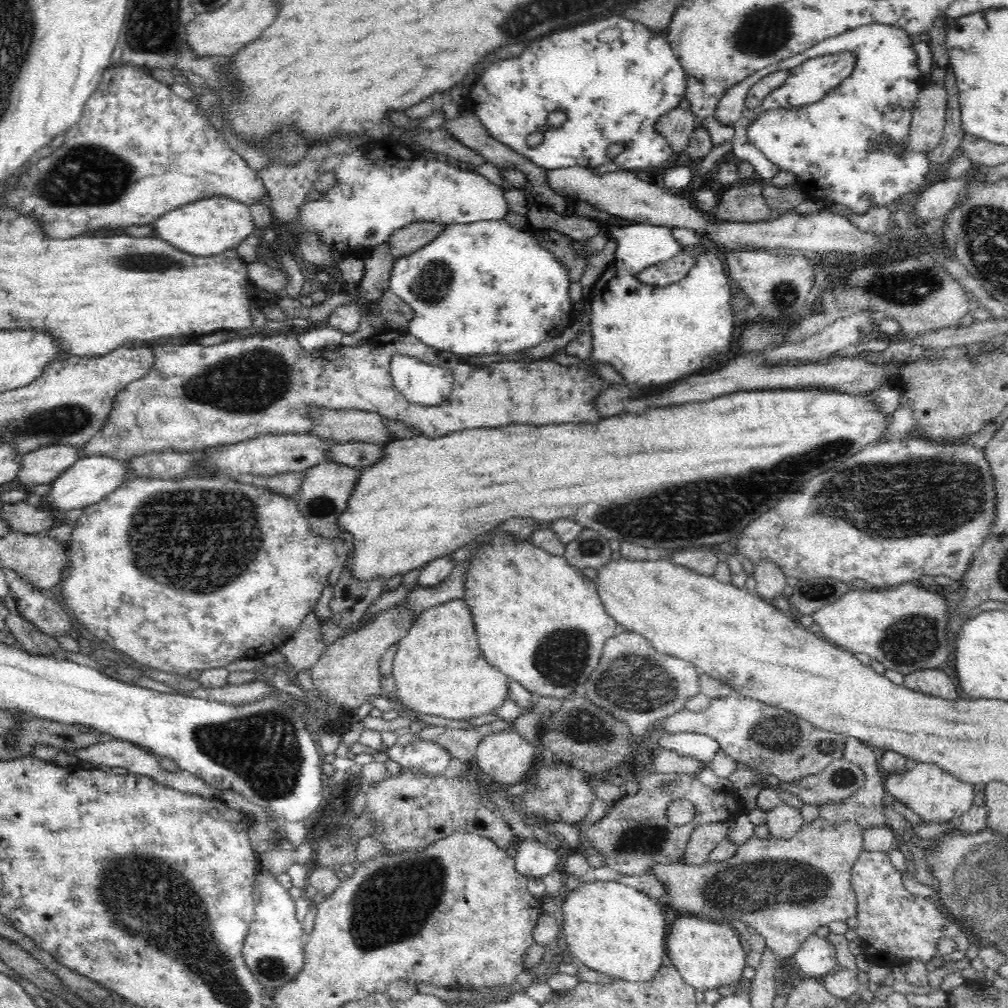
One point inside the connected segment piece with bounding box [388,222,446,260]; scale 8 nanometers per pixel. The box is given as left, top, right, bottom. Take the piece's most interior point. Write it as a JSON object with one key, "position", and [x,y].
{"position":[406,240]}

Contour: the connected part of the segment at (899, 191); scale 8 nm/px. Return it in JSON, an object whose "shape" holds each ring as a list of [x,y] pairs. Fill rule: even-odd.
{"shape":[[[869,24],[839,34],[816,43],[800,54],[777,62],[748,76],[746,80],[738,82],[716,106],[716,118],[725,125],[731,125],[744,112],[744,102],[748,90],[764,76],[798,66],[811,58],[828,54],[850,52],[856,56],[853,71],[836,88],[830,90],[818,102],[804,106],[790,107],[783,110],[764,111],[748,126],[748,140],[780,171],[785,170],[795,175],[798,182],[805,185],[810,198],[820,201],[823,206],[830,208],[840,205],[852,214],[865,214],[872,206],[894,207],[899,200],[912,192],[923,188],[926,175],[930,172],[930,161],[927,152],[916,152],[914,155],[904,155],[904,147],[908,148],[910,122],[916,100],[922,87],[922,74],[918,69],[918,55],[914,51],[914,44],[905,30],[885,24]],[[864,194],[872,200],[863,200]]]}

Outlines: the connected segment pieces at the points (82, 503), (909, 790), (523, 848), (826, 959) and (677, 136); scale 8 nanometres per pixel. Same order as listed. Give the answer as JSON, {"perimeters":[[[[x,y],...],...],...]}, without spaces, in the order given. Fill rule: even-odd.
{"perimeters":[[[[84,456],[80,457],[72,466],[68,468],[60,477],[51,483],[51,489],[45,497],[47,510],[58,510],[61,514],[74,508],[84,509],[87,506],[96,504],[104,500],[110,492],[114,492],[122,482],[131,478],[131,469],[128,462],[120,461],[108,456]]],[[[916,763],[903,773],[890,773],[883,782],[885,789],[921,817],[922,822],[940,823],[961,818],[974,806],[976,789],[934,763]]],[[[519,839],[516,842],[517,853],[514,857],[518,873],[528,878],[544,878],[556,871],[558,854],[550,846],[549,841],[540,842],[537,839]]],[[[812,934],[795,953],[794,966],[805,978],[821,979],[825,974],[839,968],[836,949],[826,937]]],[[[684,97],[676,108],[663,114],[655,124],[655,129],[670,143],[674,152],[684,150],[695,129],[696,115],[690,101]]]]}

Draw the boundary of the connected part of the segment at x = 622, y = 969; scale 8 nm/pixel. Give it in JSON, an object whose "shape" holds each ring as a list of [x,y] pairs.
{"shape":[[[618,881],[582,883],[562,904],[565,942],[575,961],[592,970],[630,982],[646,982],[662,966],[666,946],[665,907]]]}

